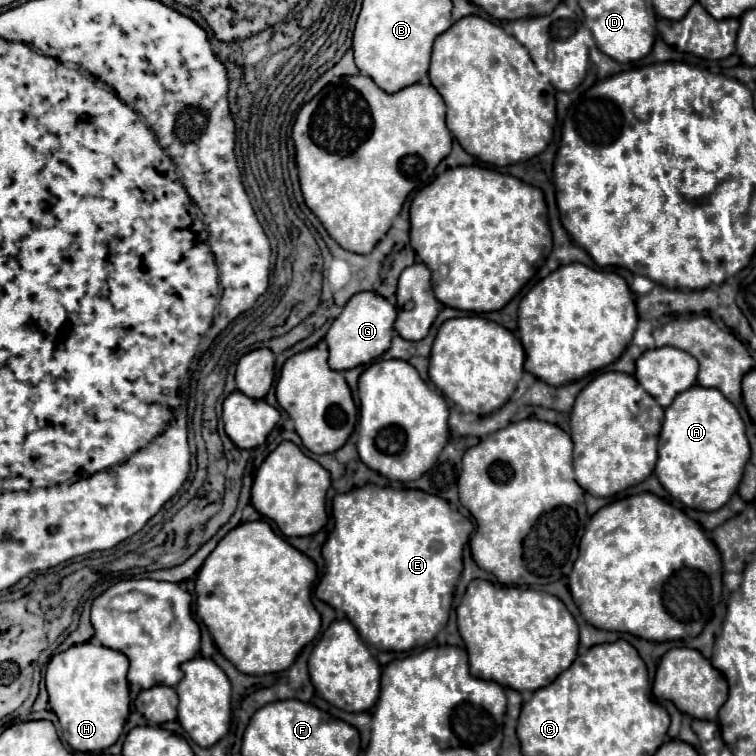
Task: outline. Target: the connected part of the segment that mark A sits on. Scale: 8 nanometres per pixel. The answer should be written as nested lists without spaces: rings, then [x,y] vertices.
[[[692,386],[680,392],[664,410],[664,424],[658,440],[656,478],[670,496],[688,508],[714,512],[722,508],[740,484],[750,446],[738,410],[716,388]]]

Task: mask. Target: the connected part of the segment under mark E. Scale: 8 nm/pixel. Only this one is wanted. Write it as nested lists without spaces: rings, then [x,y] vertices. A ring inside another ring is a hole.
[[[366,484],[333,500],[335,528],[322,547],[325,574],[314,594],[318,600],[342,610],[364,642],[388,652],[408,652],[434,640],[446,626],[454,588],[462,574],[462,550],[474,526],[444,498],[422,490],[396,490]]]

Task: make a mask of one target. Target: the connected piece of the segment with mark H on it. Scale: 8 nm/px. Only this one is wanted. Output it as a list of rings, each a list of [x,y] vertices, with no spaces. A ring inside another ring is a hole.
[[[84,642],[56,654],[46,668],[48,704],[58,716],[62,736],[72,750],[102,752],[110,748],[122,734],[124,722],[130,714],[128,694],[128,658],[122,652],[104,648],[100,642]]]

